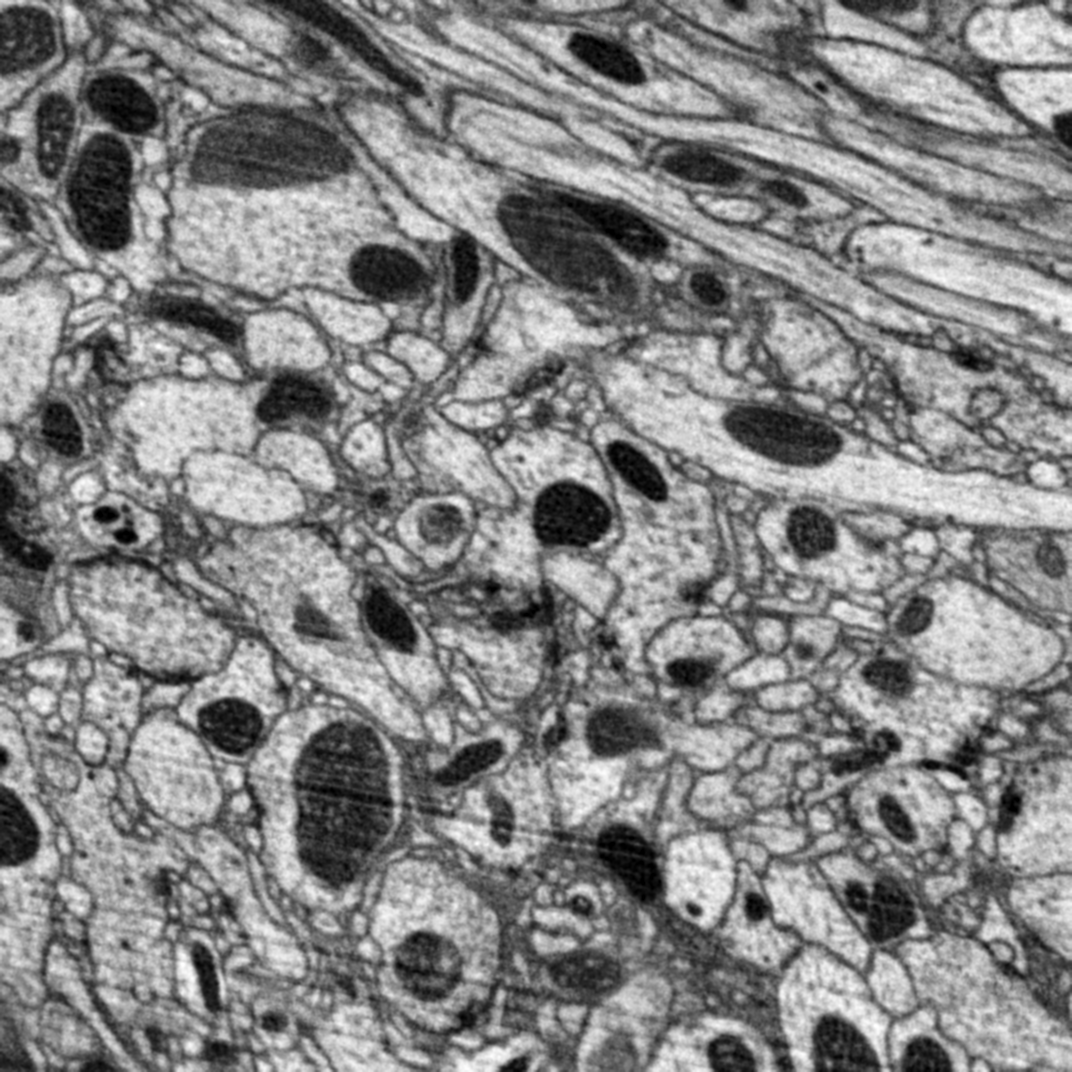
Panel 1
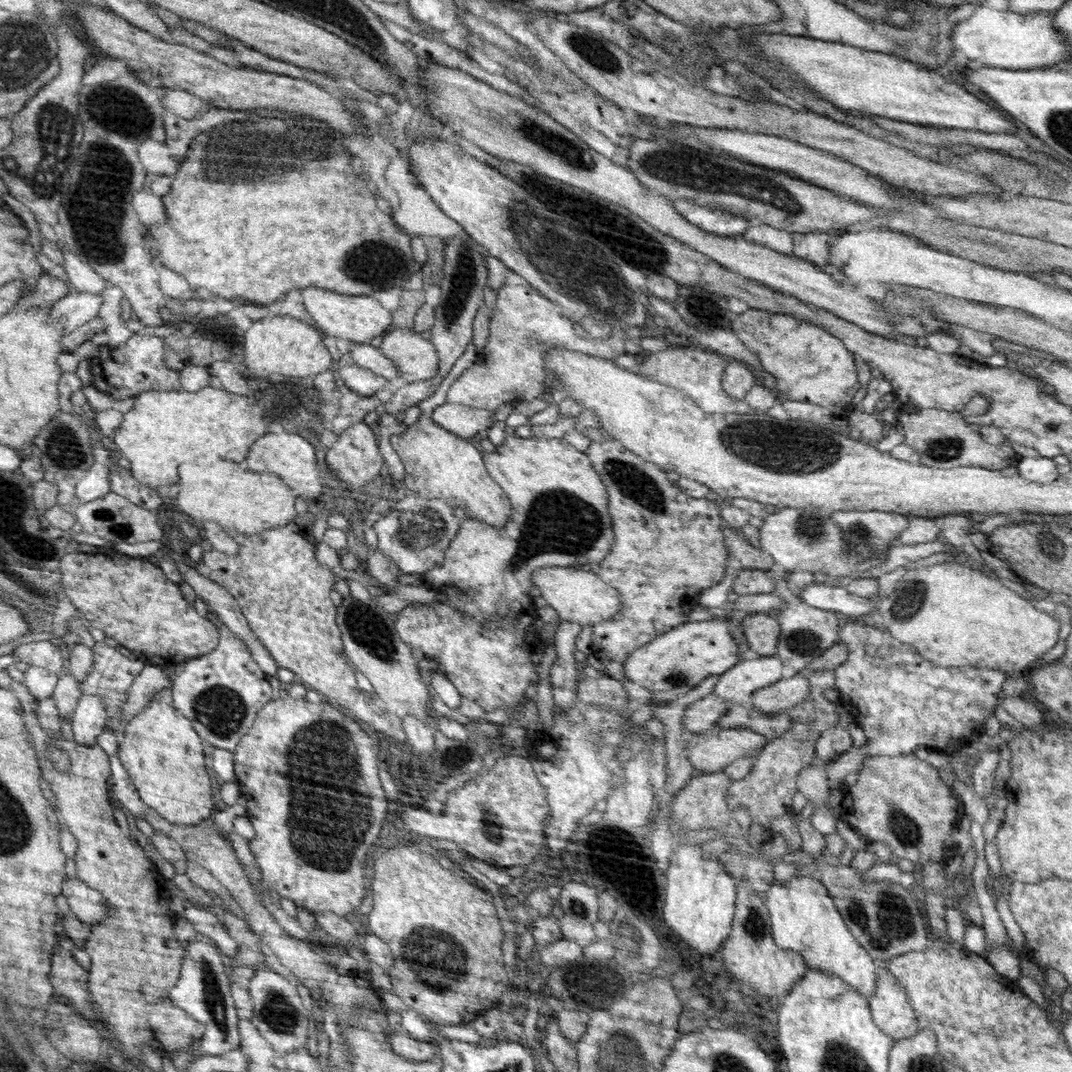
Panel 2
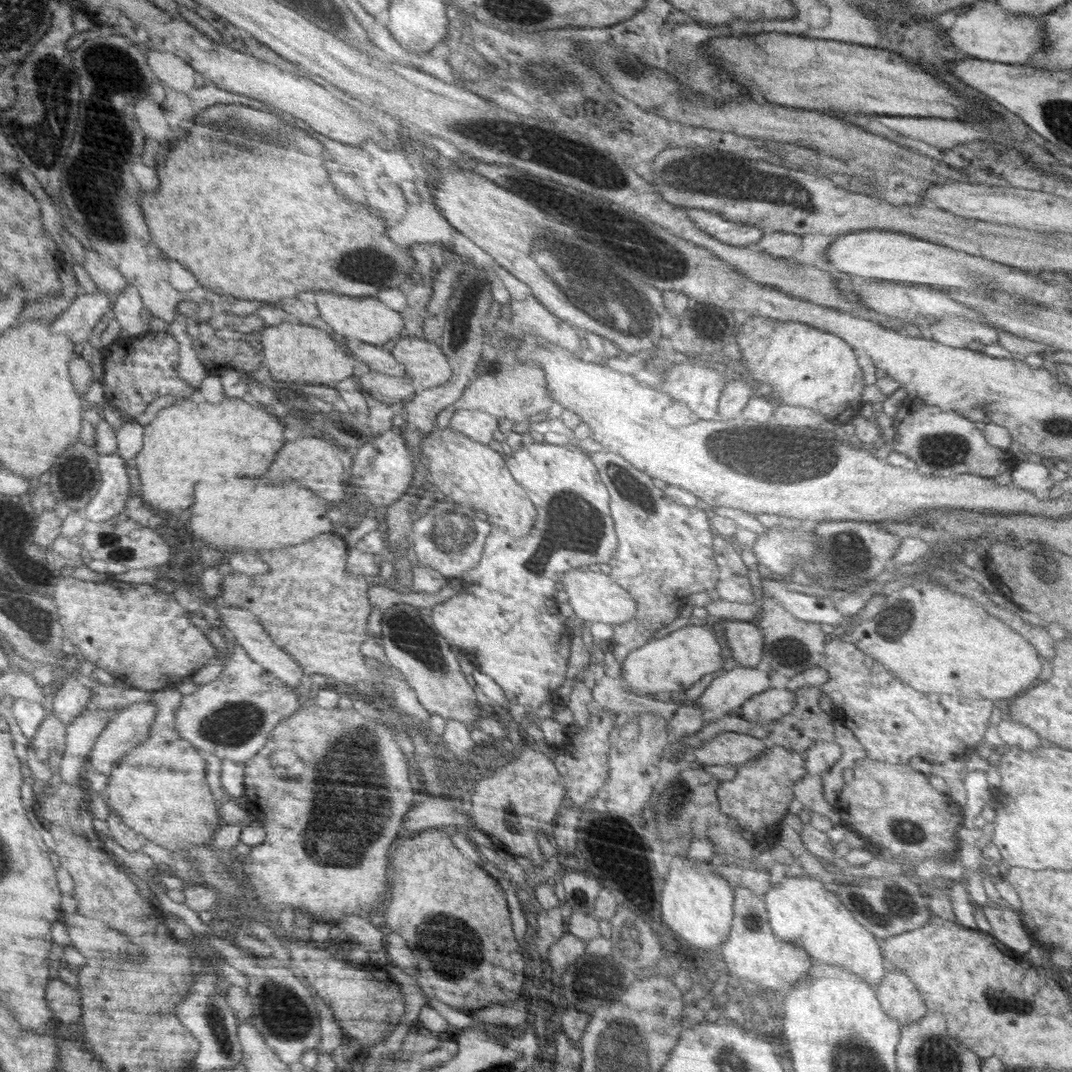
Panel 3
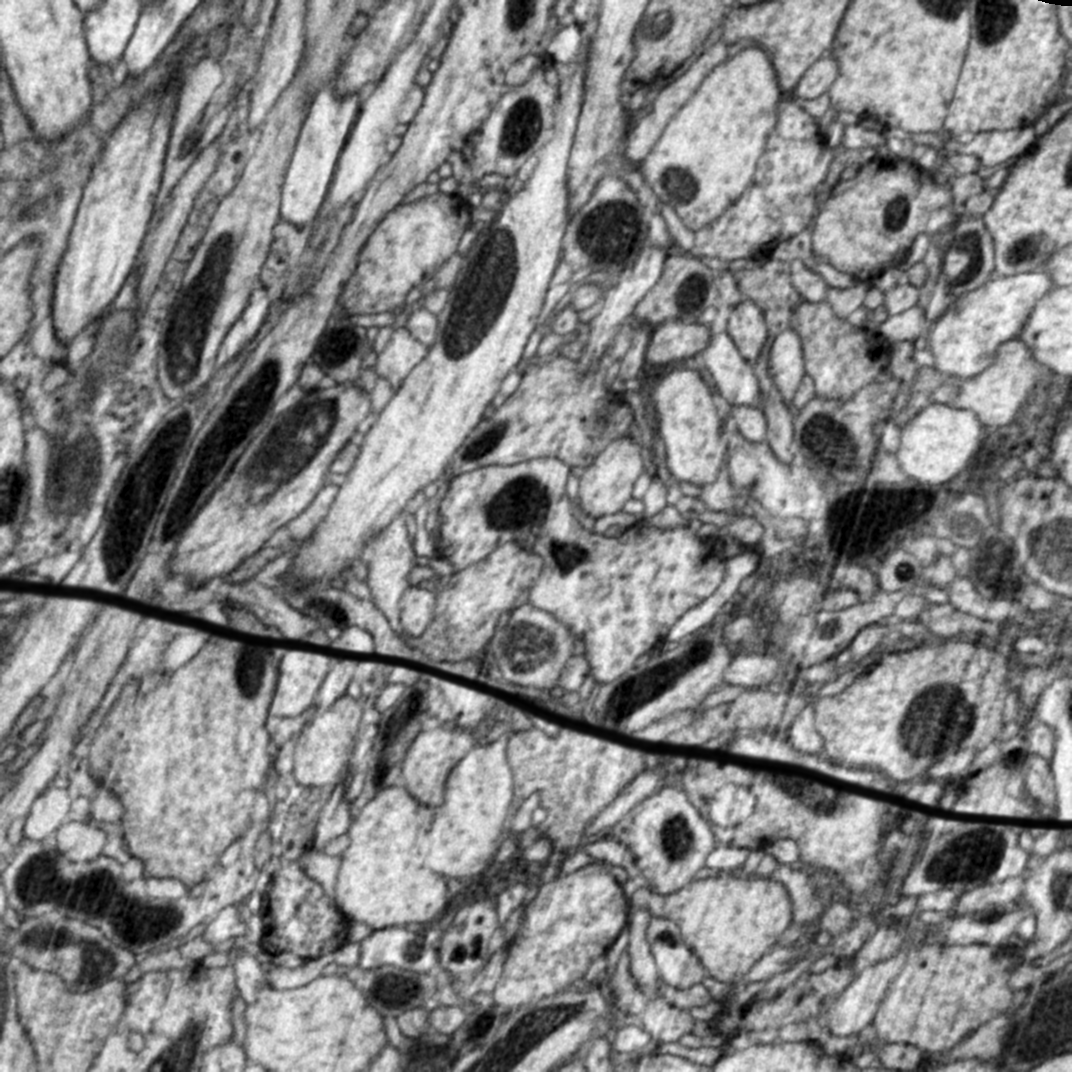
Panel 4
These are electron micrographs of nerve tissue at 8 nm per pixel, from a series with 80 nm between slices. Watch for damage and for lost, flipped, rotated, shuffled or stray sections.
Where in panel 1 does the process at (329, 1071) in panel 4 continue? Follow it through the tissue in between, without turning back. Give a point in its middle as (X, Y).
(2, 364)

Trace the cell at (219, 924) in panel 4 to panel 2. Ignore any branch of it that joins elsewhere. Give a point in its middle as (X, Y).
(79, 273)

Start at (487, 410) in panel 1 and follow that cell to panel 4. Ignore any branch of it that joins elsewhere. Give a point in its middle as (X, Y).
(416, 607)

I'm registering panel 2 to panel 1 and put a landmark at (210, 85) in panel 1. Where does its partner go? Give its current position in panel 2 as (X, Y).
(210, 88)

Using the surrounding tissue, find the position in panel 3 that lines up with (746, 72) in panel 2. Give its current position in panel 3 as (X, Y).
(779, 77)

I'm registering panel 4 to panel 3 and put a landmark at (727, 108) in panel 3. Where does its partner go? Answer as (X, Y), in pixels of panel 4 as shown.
(128, 306)

